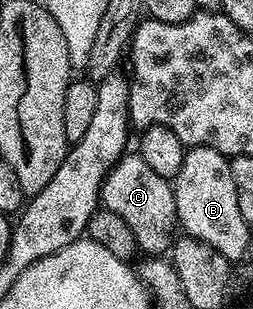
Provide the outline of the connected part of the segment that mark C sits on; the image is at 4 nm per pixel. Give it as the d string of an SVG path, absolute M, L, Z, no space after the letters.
M125 155L109 171L100 188L103 208L114 211L134 231L136 248L144 255L164 255L178 236L176 191L173 182L153 171L150 163L138 155Z

